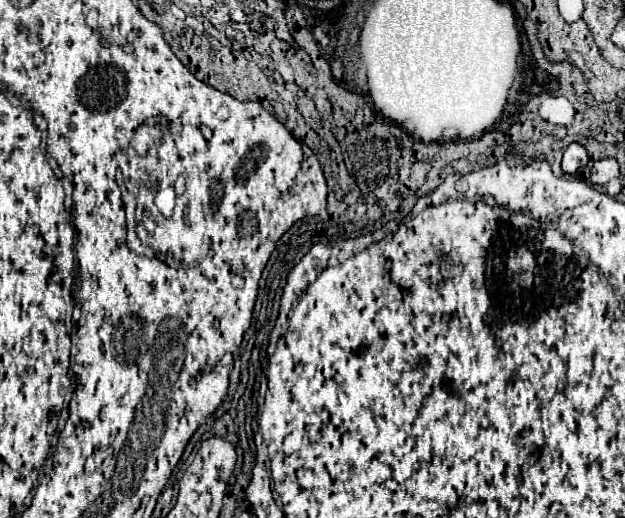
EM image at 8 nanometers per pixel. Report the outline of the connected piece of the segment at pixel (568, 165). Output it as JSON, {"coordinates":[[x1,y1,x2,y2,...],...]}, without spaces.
{"coordinates":[[577,142,569,144,565,154,563,154,563,172,565,174,575,174,585,164,587,164,587,150]]}

